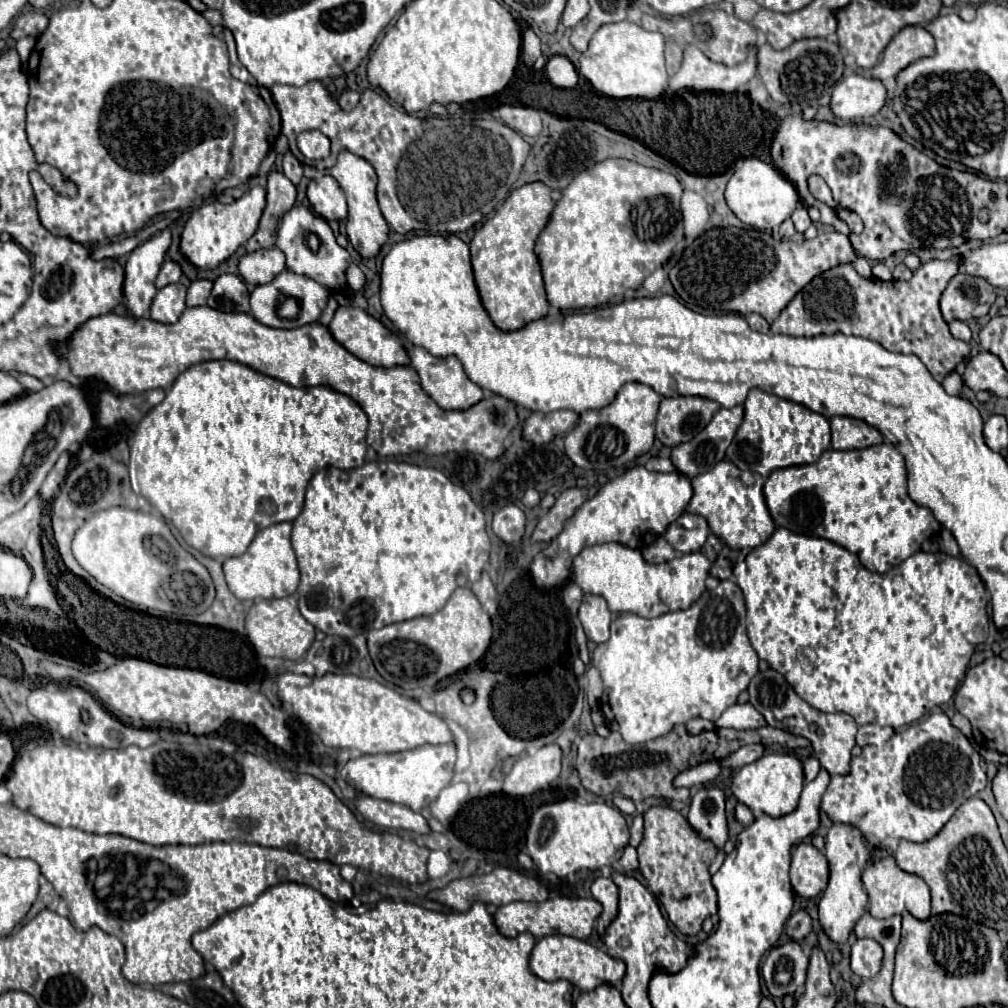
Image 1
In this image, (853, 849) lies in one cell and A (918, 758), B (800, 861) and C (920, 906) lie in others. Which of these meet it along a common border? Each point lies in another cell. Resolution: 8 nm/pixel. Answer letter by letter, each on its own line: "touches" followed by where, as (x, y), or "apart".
A: touches (852, 826)
B: touches (828, 874)
C: touches (863, 884)

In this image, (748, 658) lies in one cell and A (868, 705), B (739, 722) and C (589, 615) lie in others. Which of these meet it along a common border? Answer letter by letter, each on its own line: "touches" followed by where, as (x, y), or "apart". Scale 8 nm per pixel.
A: touches (745, 618)
B: touches (724, 711)
C: touches (609, 633)

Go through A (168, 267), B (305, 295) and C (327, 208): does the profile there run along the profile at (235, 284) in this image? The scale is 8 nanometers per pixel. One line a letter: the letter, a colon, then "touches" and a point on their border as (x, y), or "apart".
A: apart
B: touches (249, 300)
C: apart

